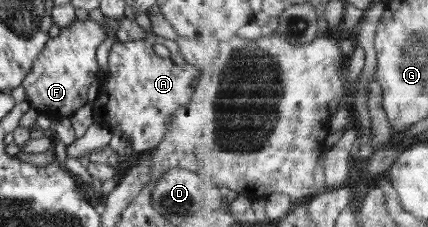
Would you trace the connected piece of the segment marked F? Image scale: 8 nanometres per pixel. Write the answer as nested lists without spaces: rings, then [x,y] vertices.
[[[105,16],[105,20],[106,26],[98,24],[91,18],[85,21],[76,19],[68,27],[60,29],[57,37],[46,42],[23,82],[26,100],[32,109],[36,109],[51,121],[57,121],[74,115],[79,108],[88,103],[90,85],[95,80],[101,79],[96,49],[120,27],[120,19]]]

